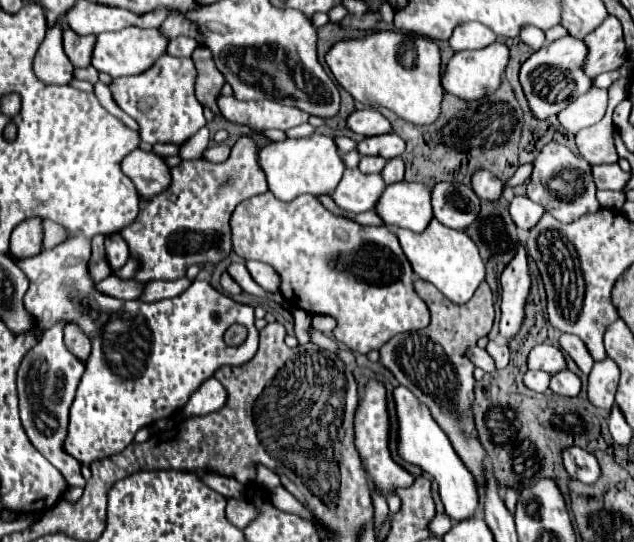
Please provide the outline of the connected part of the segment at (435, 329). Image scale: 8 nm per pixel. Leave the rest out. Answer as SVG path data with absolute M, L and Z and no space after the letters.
M421 278L413 280L415 292L425 300L431 312L431 324L417 332L405 332L393 336L379 350L379 364L387 368L395 380L409 388L425 406L429 406L435 422L449 436L457 456L469 468L475 478L477 492L481 496L481 484L485 484L485 472L481 472L481 464L487 462L487 454L479 440L475 440L475 420L471 412L473 404L473 364L465 356L465 350L481 336L487 336L493 326L493 294L487 282L481 282L477 292L467 304L453 304L445 300L433 284L423 282Z

